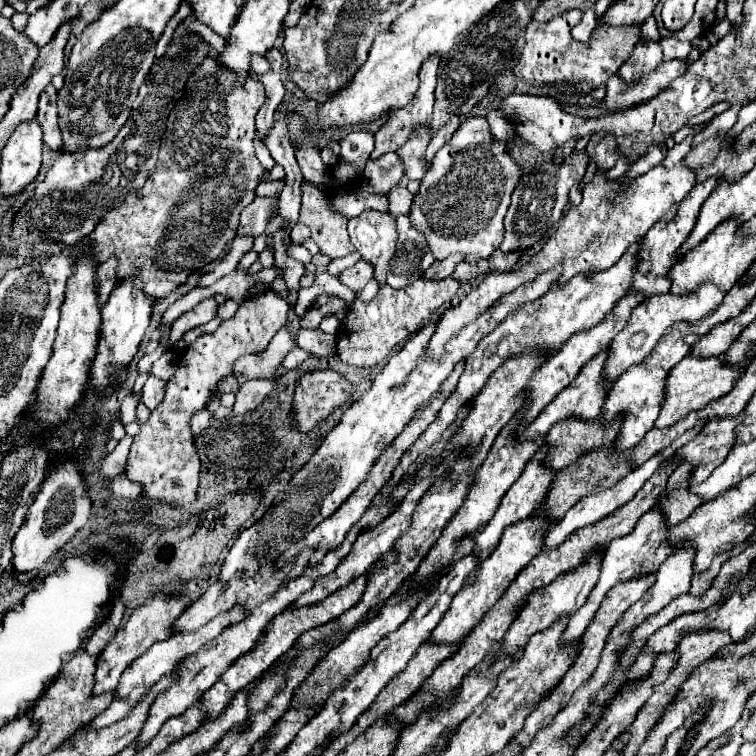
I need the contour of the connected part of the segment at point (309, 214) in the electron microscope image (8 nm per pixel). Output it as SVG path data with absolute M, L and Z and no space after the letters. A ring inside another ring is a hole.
M302 186L302 210L300 222L312 230L312 240L320 246L320 254L330 258L342 258L354 252L350 238L346 236L346 218L334 214L328 208L328 192L320 192L314 186Z

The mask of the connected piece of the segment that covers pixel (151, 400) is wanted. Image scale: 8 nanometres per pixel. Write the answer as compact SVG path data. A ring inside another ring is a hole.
M150 374L150 378L146 380L146 384L142 388L142 402L150 410L154 410L162 402L162 398L164 398L164 388L166 388L166 382Z

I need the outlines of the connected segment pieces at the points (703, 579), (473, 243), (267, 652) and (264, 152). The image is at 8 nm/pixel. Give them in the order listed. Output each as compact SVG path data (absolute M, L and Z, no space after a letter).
M738 544L738 546L734 546L730 552L724 552L724 554L720 554L720 556L714 556L714 560L712 560L712 564L710 564L708 570L692 576L692 584L690 584L690 590L688 590L688 592L694 594L694 596L704 594L704 592L712 586L712 580L714 580L714 576L720 572L720 566L722 566L728 558L738 556L738 552L742 552L742 550L744 550L744 544Z
M466 118L436 152L410 208L412 224L426 236L434 258L462 254L468 264L488 258L502 242L502 222L520 178L522 168L508 152L508 144L490 134L486 118Z
M362 574L360 578L352 580L350 584L346 584L346 588L340 588L338 592L334 592L334 596L328 596L322 602L314 602L310 606L300 606L294 610L284 610L282 614L278 614L274 620L270 620L264 628L264 638L262 642L256 644L256 648L252 648L250 652L246 652L246 656L238 658L222 676L220 680L214 684L214 688L210 688L210 692L204 692L202 696L202 706L206 710L206 718L216 718L220 716L220 712L228 706L228 702L232 700L234 692L238 692L240 688L244 688L250 680L258 678L266 668L270 668L270 664L274 664L284 652L290 650L290 646L294 644L294 640L298 640L298 636L302 632L308 632L310 628L318 628L322 624L328 624L332 620L336 620L338 616L342 616L342 612L350 610L354 604L360 602L362 594L366 592L366 582L368 582L368 574Z
M257 131L255 132L253 142L256 157L260 160L263 167L265 167L265 169L270 169L273 167L275 165L275 161L271 157L270 152L266 146L259 140Z

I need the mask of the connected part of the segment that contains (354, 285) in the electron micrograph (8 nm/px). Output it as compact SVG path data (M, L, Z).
M360 260L360 262L356 262L352 268L344 270L338 278L340 278L340 282L344 282L346 286L350 286L354 292L360 292L372 276L374 276L374 266L368 264L368 262L364 262L364 260Z

